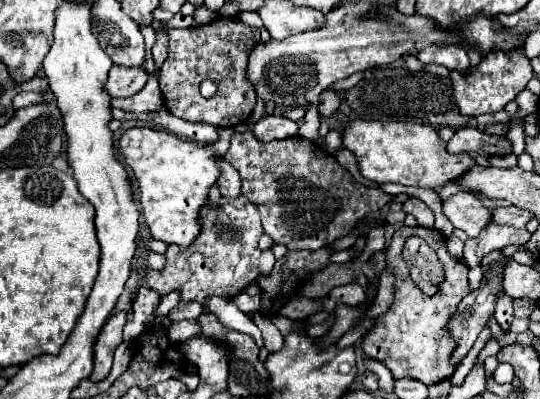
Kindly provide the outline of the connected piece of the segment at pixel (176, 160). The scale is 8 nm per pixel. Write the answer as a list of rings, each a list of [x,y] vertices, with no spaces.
[[[131,127],[119,137],[119,159],[123,165],[127,165],[127,169],[133,171],[139,187],[137,205],[155,239],[175,243],[185,249],[199,235],[199,209],[207,203],[209,187],[221,173],[215,157],[227,153],[231,135],[231,127],[221,129],[217,143],[207,147],[199,147],[195,141],[185,141],[167,131],[149,127]]]

